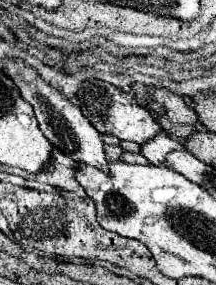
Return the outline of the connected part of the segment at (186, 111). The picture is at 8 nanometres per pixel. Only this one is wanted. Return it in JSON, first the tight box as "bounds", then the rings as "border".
{"bounds":[132,84,200,140],"border":[[[132,84],[132,90],[134,90],[134,94],[136,94],[136,100],[138,100],[140,104],[144,104],[144,106],[146,106],[146,96],[150,96],[152,100],[156,100],[156,102],[162,104],[164,114],[158,114],[158,112],[154,112],[154,114],[158,116],[158,124],[162,124],[162,128],[164,128],[170,136],[174,136],[174,138],[184,138],[184,140],[186,140],[186,138],[190,138],[194,132],[198,132],[200,120],[198,120],[196,112],[194,112],[180,96],[174,96],[174,94],[166,92],[164,88],[148,88],[148,86],[140,86],[140,84]]]}

